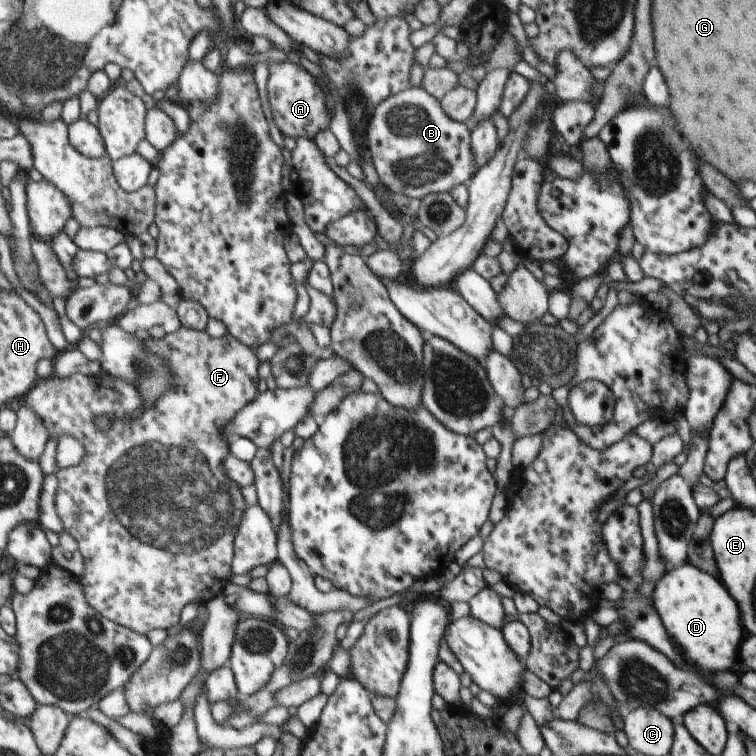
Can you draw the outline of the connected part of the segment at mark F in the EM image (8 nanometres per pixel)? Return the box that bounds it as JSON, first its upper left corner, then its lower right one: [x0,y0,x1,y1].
[24,327,261,636]

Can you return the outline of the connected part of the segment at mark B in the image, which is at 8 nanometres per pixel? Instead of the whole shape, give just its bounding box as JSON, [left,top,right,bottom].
[365,87,476,200]

